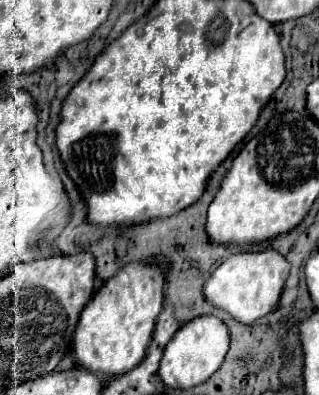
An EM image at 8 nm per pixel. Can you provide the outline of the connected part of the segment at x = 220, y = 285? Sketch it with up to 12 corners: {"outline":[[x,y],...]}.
{"outline":[[278,250],[228,256],[204,296],[242,324],[270,314],[290,274]]}

